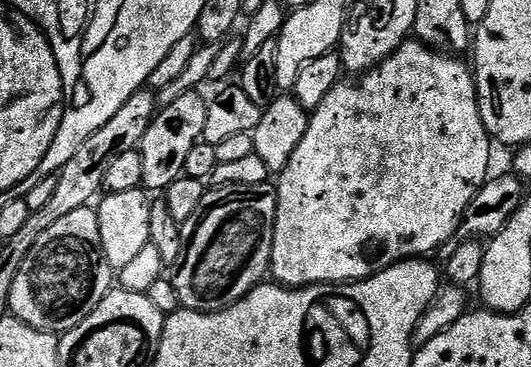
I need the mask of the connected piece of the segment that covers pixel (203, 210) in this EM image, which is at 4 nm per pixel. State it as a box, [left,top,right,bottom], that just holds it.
[171,182,276,311]

